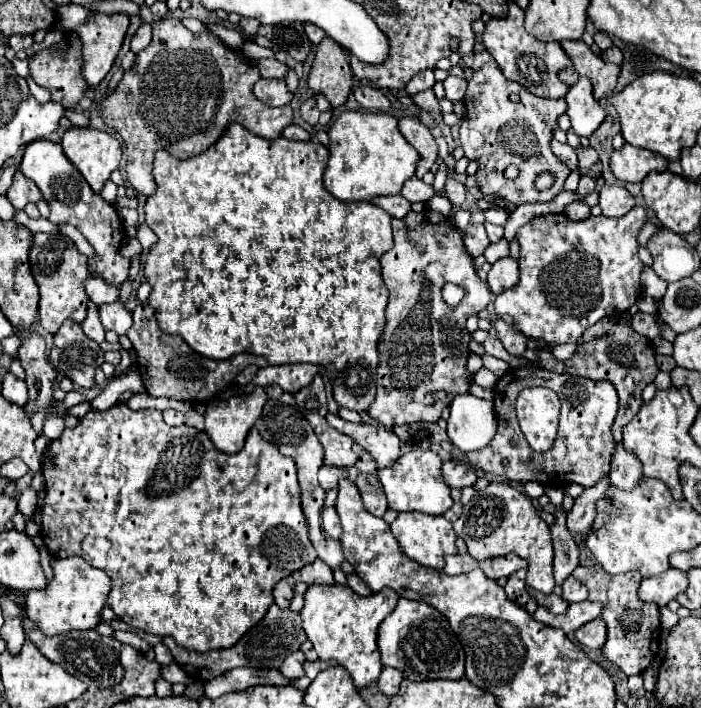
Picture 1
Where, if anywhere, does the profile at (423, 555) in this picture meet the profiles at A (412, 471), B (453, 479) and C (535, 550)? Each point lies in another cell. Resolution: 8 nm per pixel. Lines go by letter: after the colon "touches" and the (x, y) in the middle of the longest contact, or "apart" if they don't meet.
A: touches (421, 511)
B: apart
C: touches (454, 530)

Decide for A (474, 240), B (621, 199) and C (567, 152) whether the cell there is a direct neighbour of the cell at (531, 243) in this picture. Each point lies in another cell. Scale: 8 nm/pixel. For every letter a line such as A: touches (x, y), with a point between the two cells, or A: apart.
A: apart
B: touches (618, 216)
C: apart

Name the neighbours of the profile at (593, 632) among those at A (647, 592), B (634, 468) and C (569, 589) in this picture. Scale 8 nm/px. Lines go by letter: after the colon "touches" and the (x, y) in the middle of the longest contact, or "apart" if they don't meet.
A: apart
B: apart
C: apart

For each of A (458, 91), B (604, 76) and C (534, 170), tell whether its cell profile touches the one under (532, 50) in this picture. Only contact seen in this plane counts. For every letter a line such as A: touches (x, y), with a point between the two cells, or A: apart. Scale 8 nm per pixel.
A: apart
B: touches (566, 67)
C: touches (522, 85)

